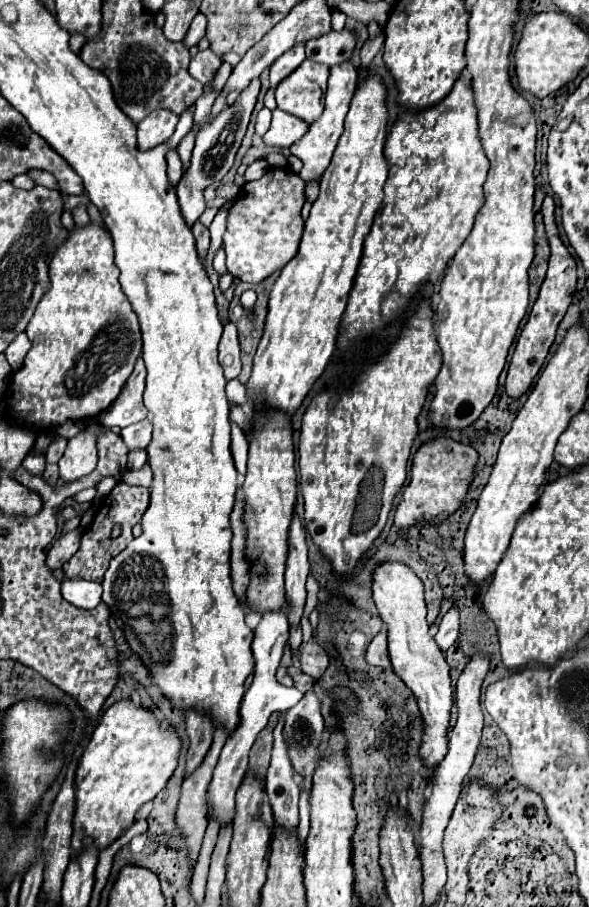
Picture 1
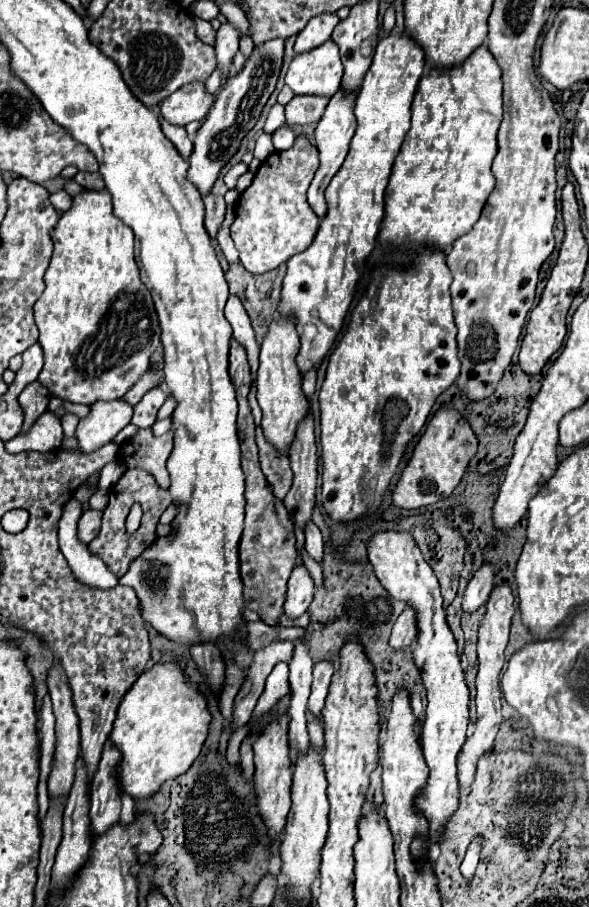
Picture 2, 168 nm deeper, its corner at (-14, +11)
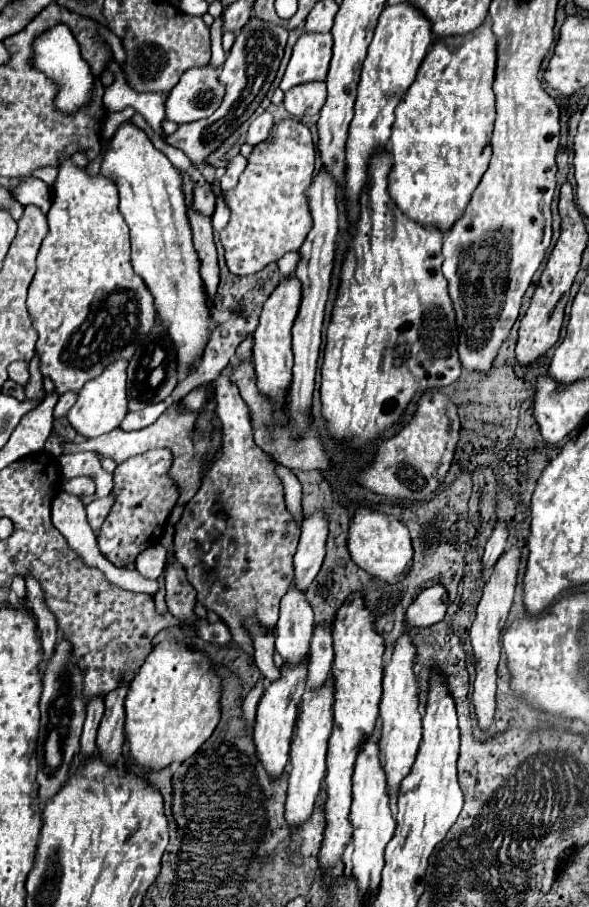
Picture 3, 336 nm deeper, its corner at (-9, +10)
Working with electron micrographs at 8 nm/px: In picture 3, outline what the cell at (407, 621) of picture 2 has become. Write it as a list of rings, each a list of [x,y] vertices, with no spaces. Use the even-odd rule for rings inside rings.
[[[433,585],[419,593],[419,597],[407,607],[407,627],[431,627],[445,617],[447,591],[441,585]]]

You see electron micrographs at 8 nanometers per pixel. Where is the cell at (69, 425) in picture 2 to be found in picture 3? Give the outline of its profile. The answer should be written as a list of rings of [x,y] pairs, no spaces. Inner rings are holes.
[[[63,393],[61,397],[59,397],[59,401],[57,401],[57,405],[55,405],[55,419],[63,419],[63,417],[67,417],[67,413],[69,413],[69,409],[71,409],[71,405],[75,405],[75,401],[77,401],[77,395],[75,393]]]

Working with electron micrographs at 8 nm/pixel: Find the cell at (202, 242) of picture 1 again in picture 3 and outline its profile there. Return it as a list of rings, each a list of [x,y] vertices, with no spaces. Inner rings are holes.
[[[199,187],[193,191],[193,209],[205,217],[211,217],[215,211],[215,195],[209,187]]]

